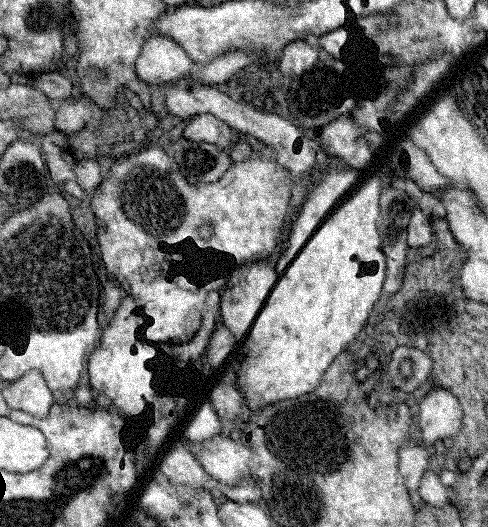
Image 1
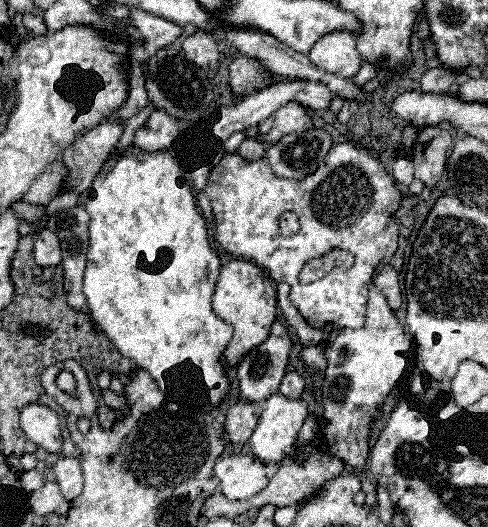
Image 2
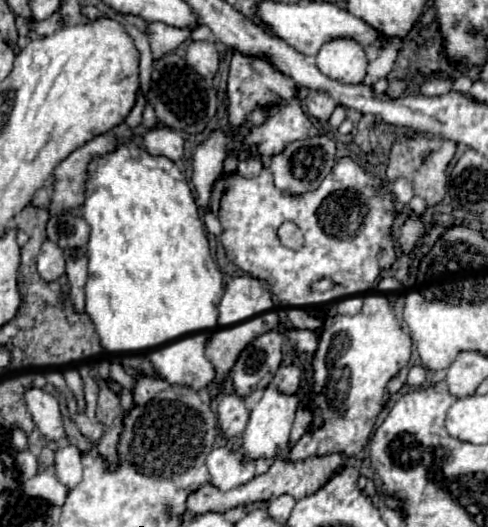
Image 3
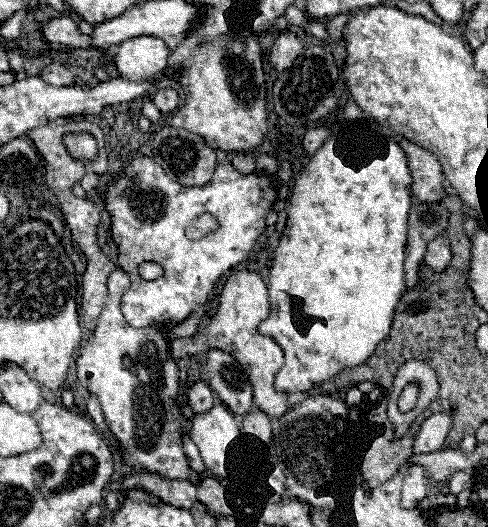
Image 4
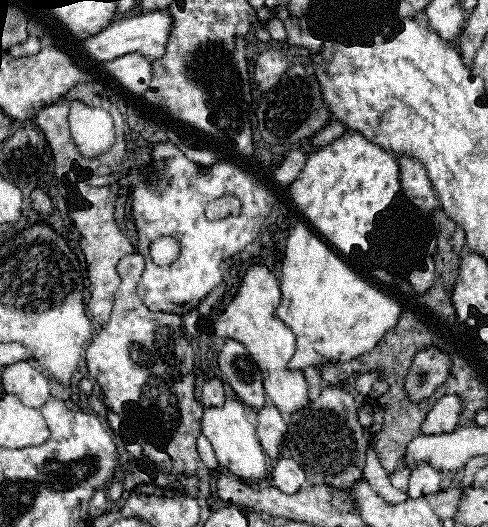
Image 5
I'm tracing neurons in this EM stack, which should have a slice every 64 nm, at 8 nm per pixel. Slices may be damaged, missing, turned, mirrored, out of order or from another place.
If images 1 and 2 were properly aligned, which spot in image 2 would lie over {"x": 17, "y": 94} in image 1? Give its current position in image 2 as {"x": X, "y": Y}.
{"x": 474, "y": 91}

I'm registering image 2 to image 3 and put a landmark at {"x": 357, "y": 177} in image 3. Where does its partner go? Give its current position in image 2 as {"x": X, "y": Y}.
{"x": 355, "y": 165}

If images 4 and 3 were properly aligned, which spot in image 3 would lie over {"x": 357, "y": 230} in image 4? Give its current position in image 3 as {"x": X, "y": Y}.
{"x": 132, "y": 241}

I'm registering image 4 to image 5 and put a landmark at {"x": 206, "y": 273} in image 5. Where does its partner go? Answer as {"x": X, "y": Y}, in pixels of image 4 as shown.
{"x": 190, "y": 292}

